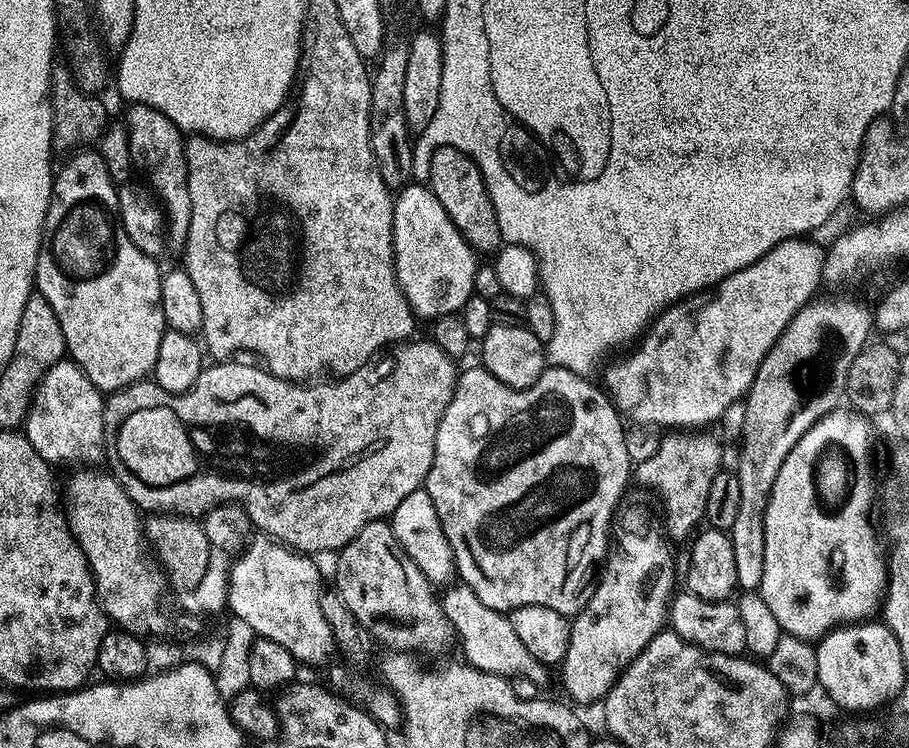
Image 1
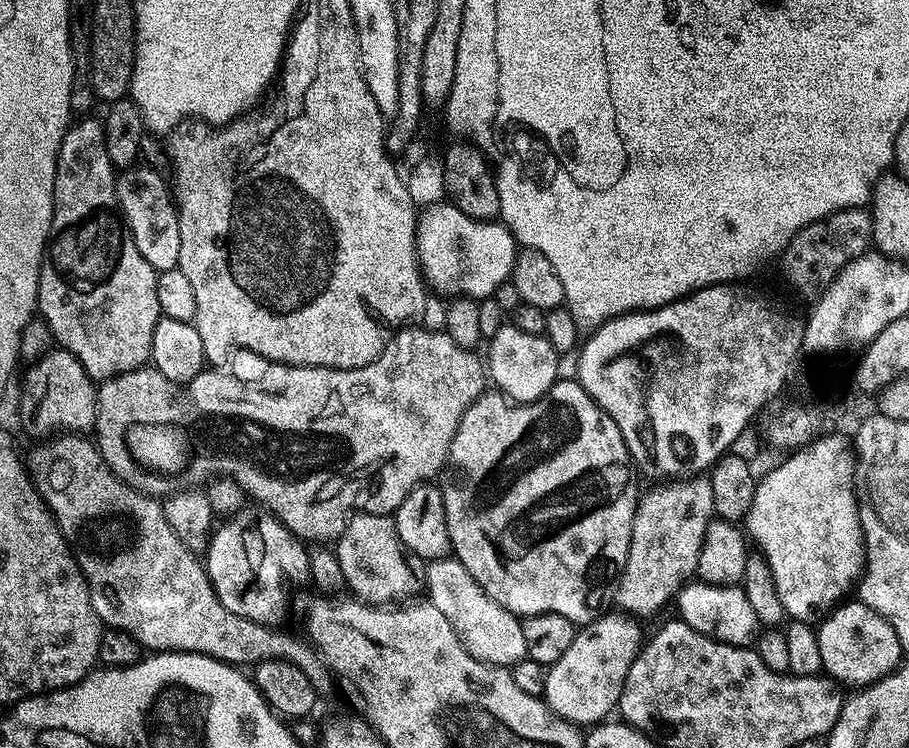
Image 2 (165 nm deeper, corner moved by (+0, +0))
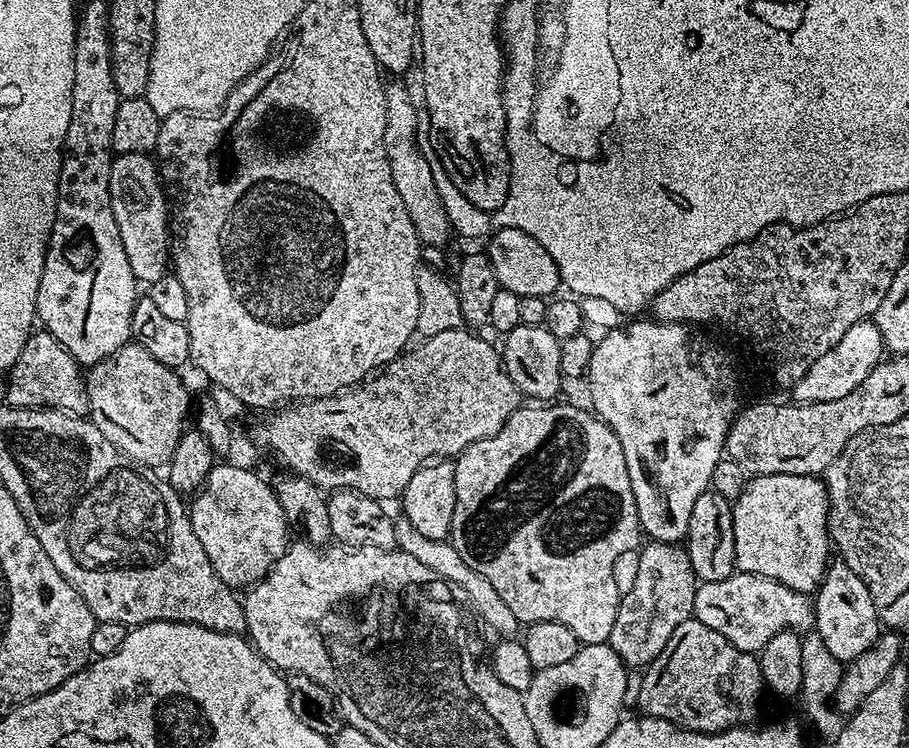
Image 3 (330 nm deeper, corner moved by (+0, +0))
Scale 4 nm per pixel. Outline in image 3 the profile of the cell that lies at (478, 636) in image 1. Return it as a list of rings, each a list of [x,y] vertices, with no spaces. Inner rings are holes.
[[[400,518],[396,520],[396,548],[401,552],[410,554],[410,558],[422,562],[422,566],[430,566],[430,570],[434,570],[434,574],[438,574],[442,579],[447,580],[449,584],[455,586],[461,593],[462,591],[468,595],[467,603],[476,607],[476,612],[493,628],[499,635],[504,638],[512,638],[517,635],[518,621],[514,618],[514,614],[510,611],[510,606],[506,606],[506,602],[502,602],[502,597],[498,594],[498,590],[494,590],[494,586],[490,586],[490,582],[486,582],[486,578],[482,578],[482,574],[478,574],[478,570],[470,570],[470,566],[466,566],[463,561],[462,554],[458,554],[458,550],[454,550],[454,546],[448,540],[435,540],[434,538],[425,538],[419,530],[414,530],[414,526],[410,526],[410,522]]]

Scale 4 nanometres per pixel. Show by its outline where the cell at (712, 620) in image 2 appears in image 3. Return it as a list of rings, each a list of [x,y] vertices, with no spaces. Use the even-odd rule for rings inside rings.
[[[739,570],[730,578],[722,578],[722,582],[701,583],[694,594],[692,614],[702,626],[718,630],[738,650],[753,654],[767,648],[774,634],[787,631],[804,634],[816,622],[813,601],[805,593],[796,592],[777,580]]]

